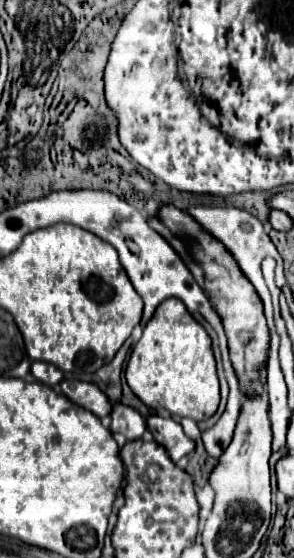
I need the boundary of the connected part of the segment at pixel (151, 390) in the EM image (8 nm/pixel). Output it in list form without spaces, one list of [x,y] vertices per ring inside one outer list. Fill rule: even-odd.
[[[170,298],[168,302],[160,304],[156,308],[152,320],[144,326],[142,338],[136,342],[128,366],[126,366],[126,382],[132,388],[132,392],[150,408],[166,408],[172,414],[178,414],[180,418],[192,418],[194,422],[208,420],[216,414],[220,404],[220,386],[216,376],[216,362],[210,346],[210,338],[206,330],[188,314],[188,310],[182,306],[180,300]]]

